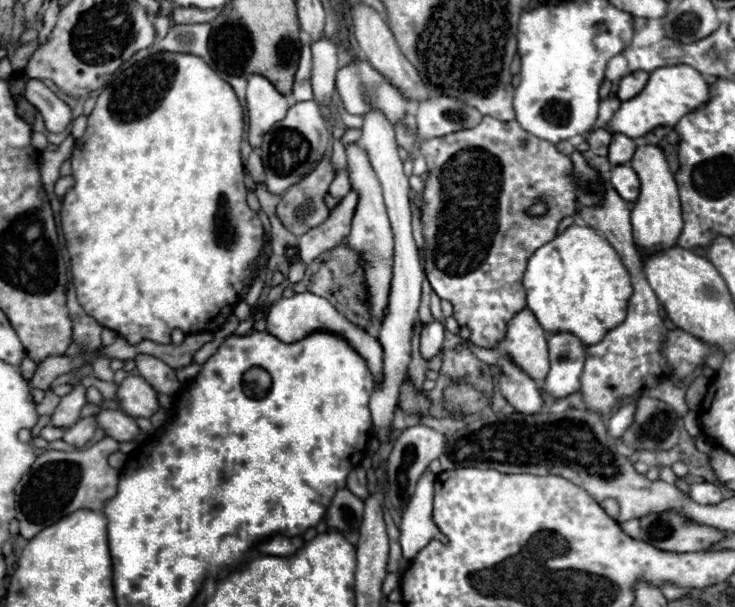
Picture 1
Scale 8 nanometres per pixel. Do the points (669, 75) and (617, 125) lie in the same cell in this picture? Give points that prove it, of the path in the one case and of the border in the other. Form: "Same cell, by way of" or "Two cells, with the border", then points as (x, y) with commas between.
Same cell, by way of (664, 94), (645, 98)

